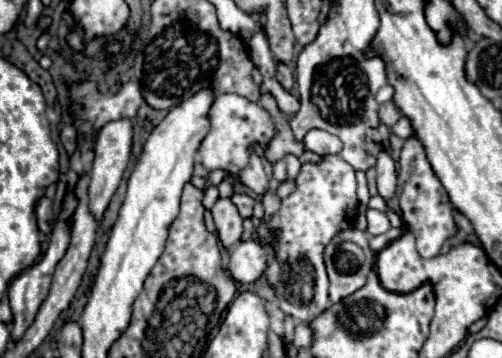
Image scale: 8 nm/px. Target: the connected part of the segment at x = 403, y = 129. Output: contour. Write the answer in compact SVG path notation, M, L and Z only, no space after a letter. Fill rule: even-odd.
M400 117L400 121L398 121L394 127L390 127L390 131L392 131L394 135L402 137L402 139L412 137L412 127L410 127L410 121L408 121L406 117Z

